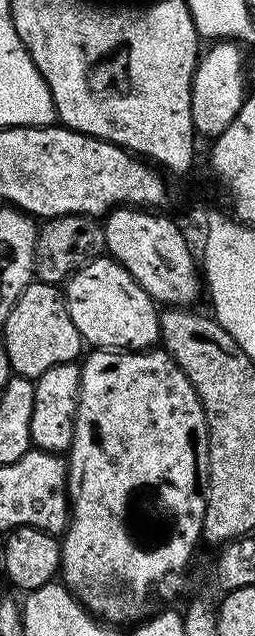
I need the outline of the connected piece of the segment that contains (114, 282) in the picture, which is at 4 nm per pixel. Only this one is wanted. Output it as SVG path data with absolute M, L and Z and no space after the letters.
M105 255L94 259L86 267L79 269L76 274L68 278L63 290L64 300L68 302L70 319L74 319L74 327L78 327L81 342L97 349L109 351L147 351L159 342L160 313L157 302L141 287L117 261Z

